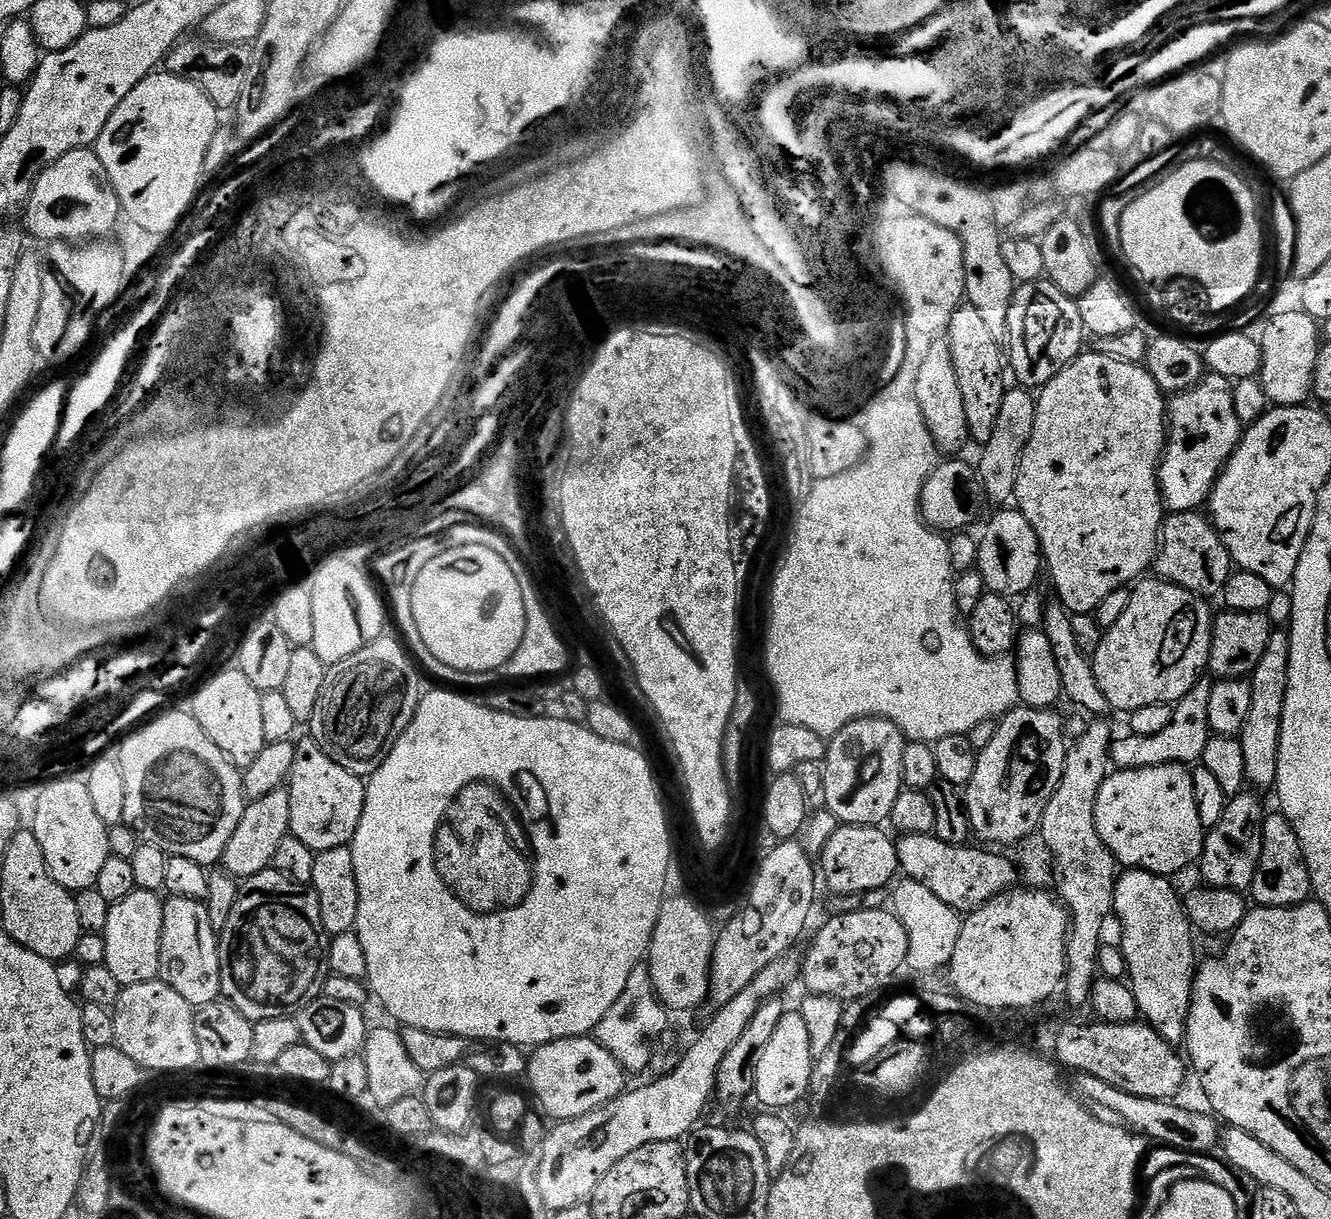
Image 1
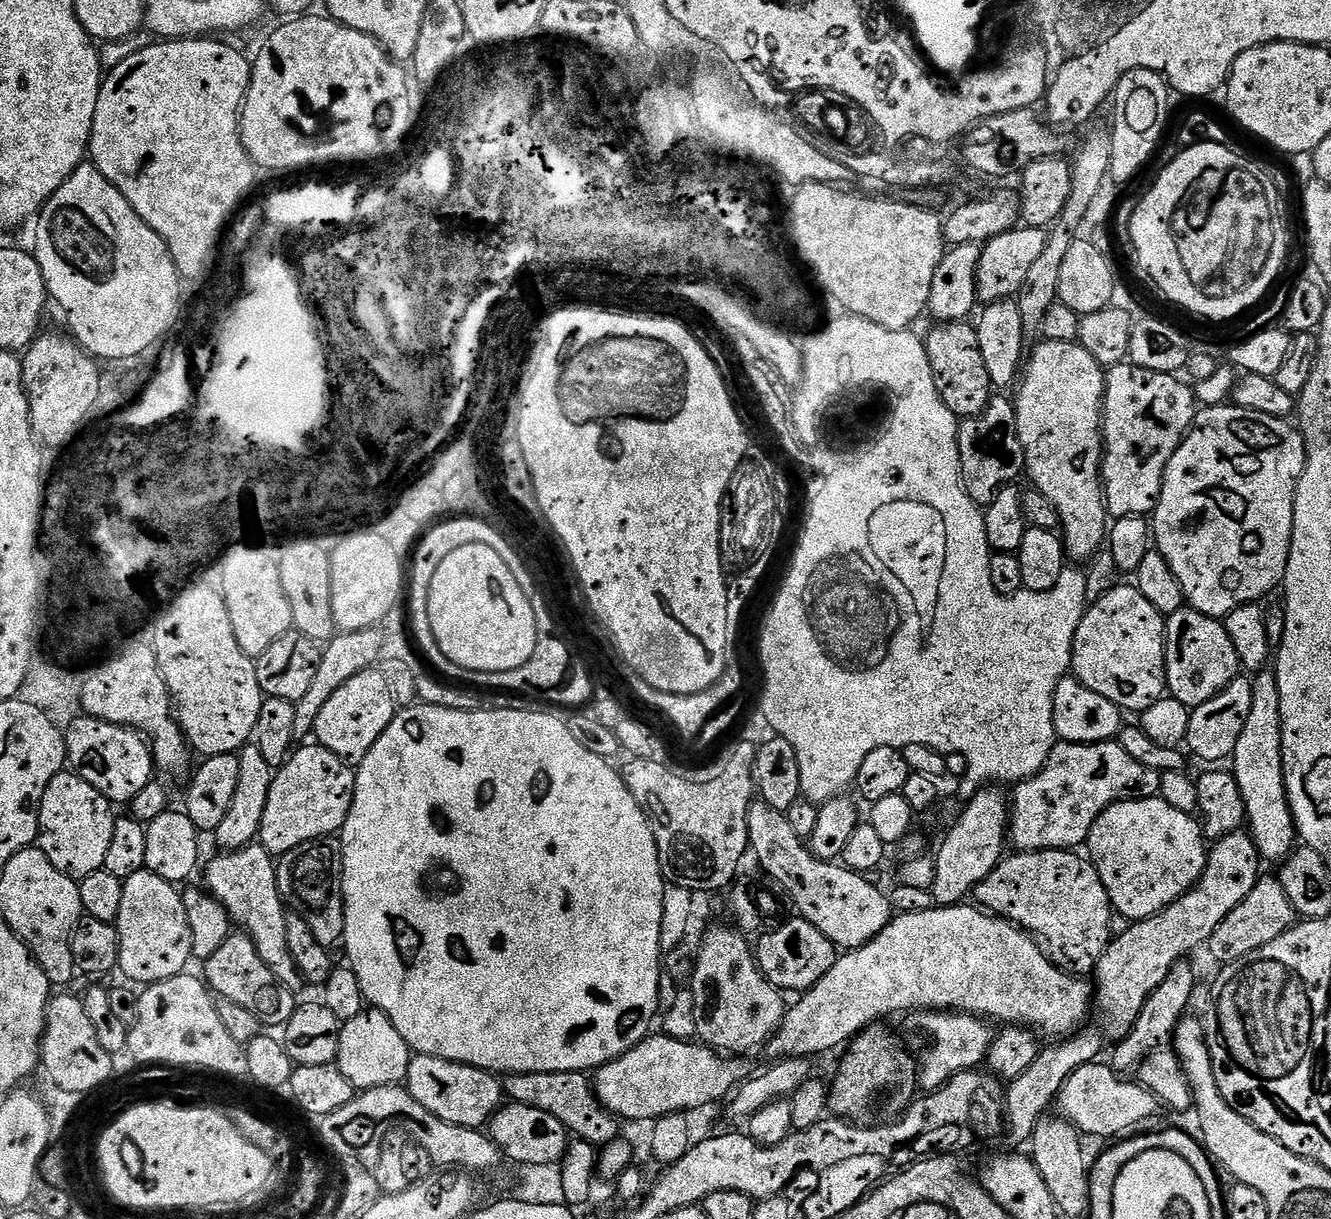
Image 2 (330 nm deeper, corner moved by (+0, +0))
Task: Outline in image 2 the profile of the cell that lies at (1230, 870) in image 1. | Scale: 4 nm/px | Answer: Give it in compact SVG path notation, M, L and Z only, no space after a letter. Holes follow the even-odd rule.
M1185 958L1172 967L1170 974L1166 974L1166 982L1162 982L1162 986L1158 986L1158 990L1150 994L1146 1006L1142 1006L1142 1014L1138 1014L1138 1022L1134 1022L1130 1034L1126 1034L1126 1038L1111 1049L1110 1064L1117 1072L1139 1073L1147 1056L1167 1049L1173 1043L1176 1028L1189 1011L1188 1003L1196 992L1196 972L1192 969L1192 962L1191 959Z

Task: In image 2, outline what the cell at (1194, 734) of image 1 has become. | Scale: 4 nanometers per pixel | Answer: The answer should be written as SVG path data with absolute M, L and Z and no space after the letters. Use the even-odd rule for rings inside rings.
M1058 742L1052 748L1050 758L1042 766L1038 774L1034 774L1028 780L1019 781L1015 785L1016 793L1010 796L1010 844L1016 852L1045 852L1048 848L1063 848L1065 850L1076 850L1087 841L1090 830L1094 822L1112 804L1117 804L1119 800L1151 800L1160 790L1160 772L1157 769L1147 768L1140 760L1135 760L1120 742L1105 742L1103 744L1065 744Z

